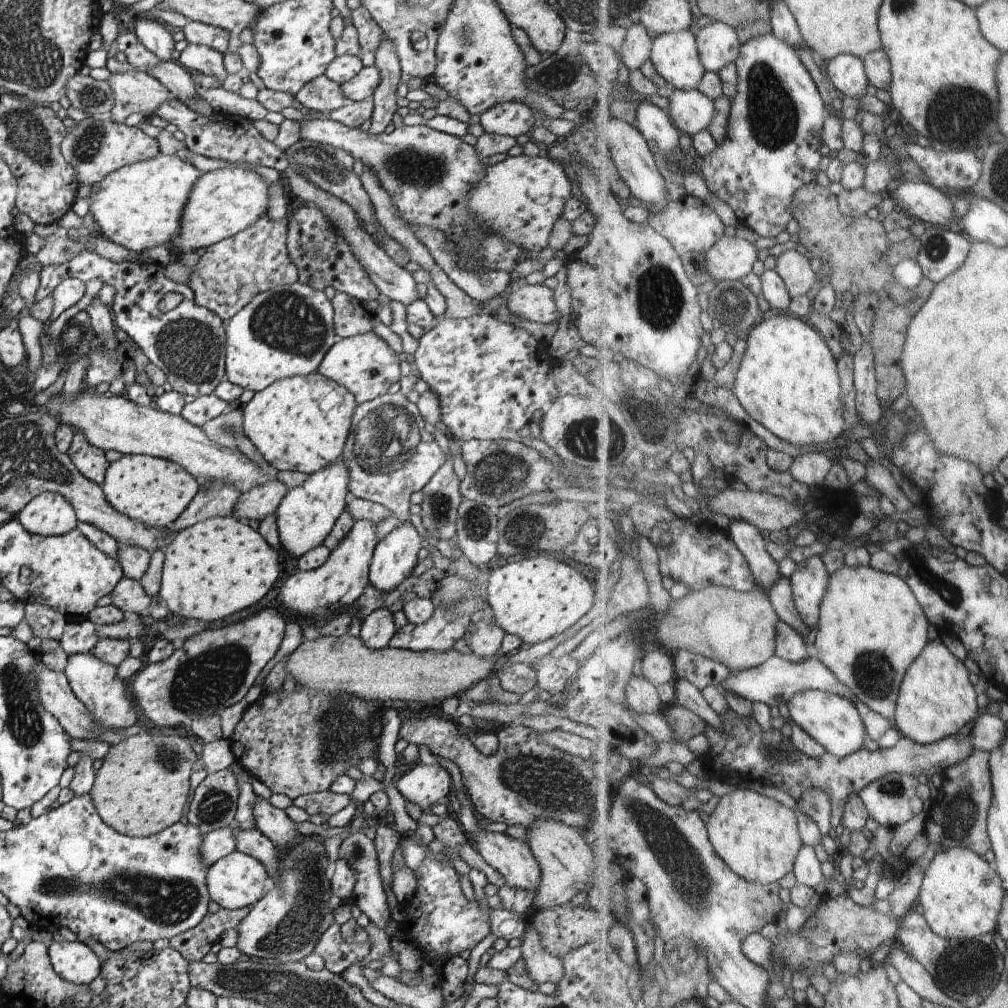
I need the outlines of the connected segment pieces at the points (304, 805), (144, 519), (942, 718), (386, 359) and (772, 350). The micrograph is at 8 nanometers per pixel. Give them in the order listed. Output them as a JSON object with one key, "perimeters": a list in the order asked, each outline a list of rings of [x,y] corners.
{"perimeters":[[[[330,789],[328,791],[307,794],[293,799],[293,805],[302,808],[309,816],[312,816],[312,814],[333,815],[346,808],[350,802],[350,795],[337,794]]],[[[123,455],[110,463],[102,483],[106,500],[120,513],[146,526],[165,528],[174,522],[196,496],[196,478],[180,464],[150,455]]],[[[942,635],[924,650],[924,654],[912,664],[908,670],[902,686],[900,696],[900,706],[896,712],[892,723],[898,727],[905,736],[916,738],[922,743],[932,743],[946,737],[952,737],[958,732],[962,732],[968,724],[976,721],[976,718],[983,712],[980,704],[980,695],[974,682],[972,682],[972,672],[968,668],[965,660],[960,660],[942,639]]],[[[373,331],[337,339],[320,362],[317,371],[336,384],[344,386],[355,396],[357,404],[360,404],[386,394],[394,382],[399,382],[402,376],[400,362],[400,356]]],[[[774,315],[749,332],[746,360],[734,392],[744,408],[797,447],[838,440],[848,430],[846,390],[838,356],[822,332],[803,317]]]]}

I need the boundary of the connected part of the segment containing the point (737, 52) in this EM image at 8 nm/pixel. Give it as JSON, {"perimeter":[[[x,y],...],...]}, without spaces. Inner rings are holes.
{"perimeter":[[[715,21],[696,33],[704,66],[709,71],[720,72],[736,63],[743,53],[743,43],[737,28],[724,21]]]}

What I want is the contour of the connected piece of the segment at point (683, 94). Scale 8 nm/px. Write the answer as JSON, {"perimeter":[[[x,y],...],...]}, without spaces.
{"perimeter":[[[675,88],[669,97],[668,110],[676,124],[690,136],[709,129],[716,118],[718,106],[703,90]]]}

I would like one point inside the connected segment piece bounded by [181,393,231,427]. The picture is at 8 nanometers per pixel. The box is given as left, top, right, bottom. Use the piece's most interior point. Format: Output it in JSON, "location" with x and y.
{"location":[199,412]}

